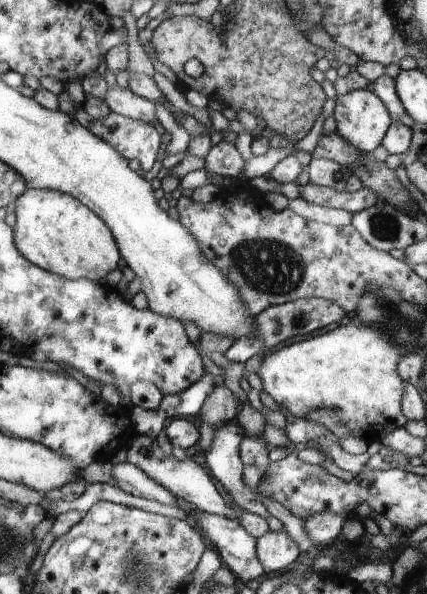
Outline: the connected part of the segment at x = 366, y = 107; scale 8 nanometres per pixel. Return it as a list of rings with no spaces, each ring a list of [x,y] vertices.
[[[367,89],[339,95],[335,101],[333,115],[337,121],[336,131],[359,150],[365,151],[367,154],[372,153],[380,145],[386,129],[392,127],[386,105],[374,95],[373,91]]]

